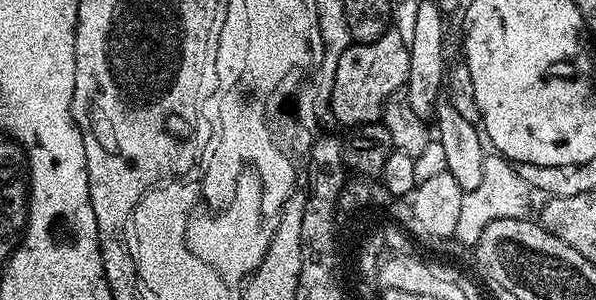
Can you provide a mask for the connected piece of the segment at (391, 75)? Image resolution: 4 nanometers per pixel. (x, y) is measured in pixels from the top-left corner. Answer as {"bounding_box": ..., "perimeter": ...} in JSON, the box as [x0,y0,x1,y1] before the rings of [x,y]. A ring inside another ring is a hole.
{"bounding_box":[329,29,409,129],"perimeter":[[[390,29],[370,43],[353,43],[339,57],[333,73],[329,109],[345,129],[376,123],[381,118],[387,97],[402,90],[409,68],[409,44],[404,34]]]}

